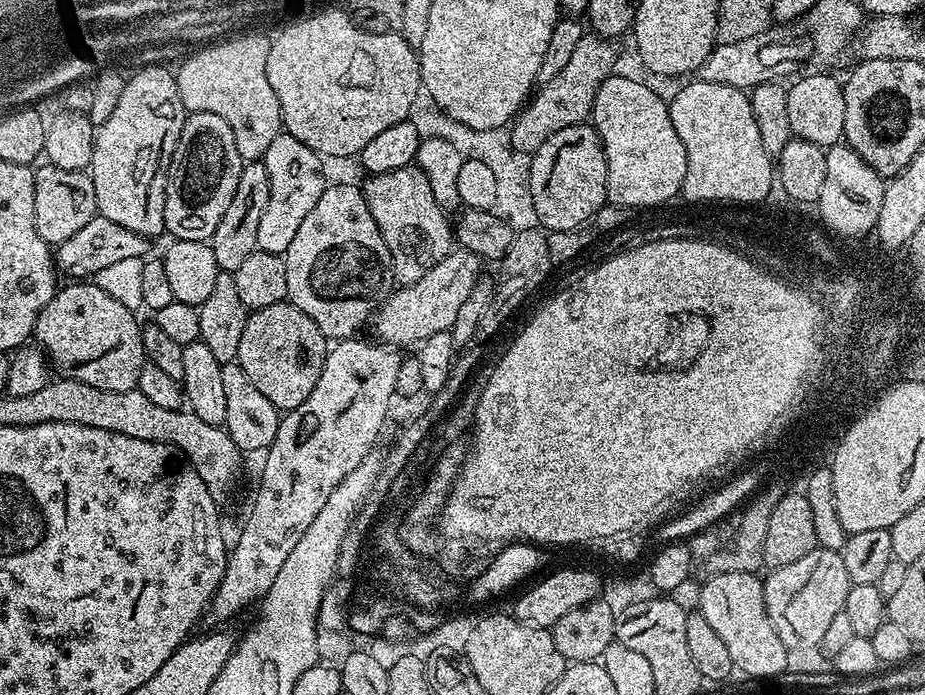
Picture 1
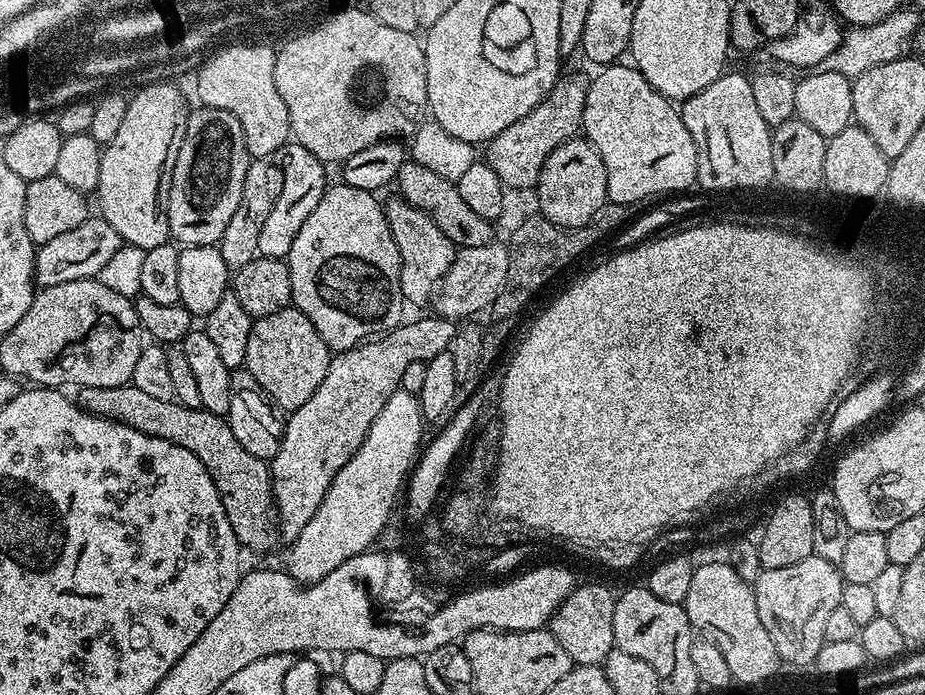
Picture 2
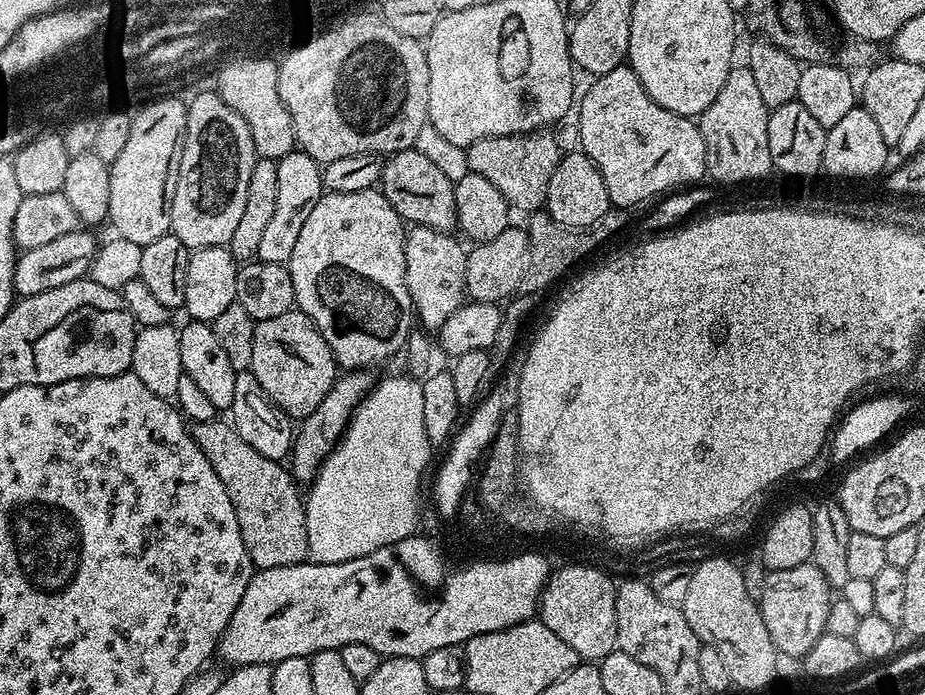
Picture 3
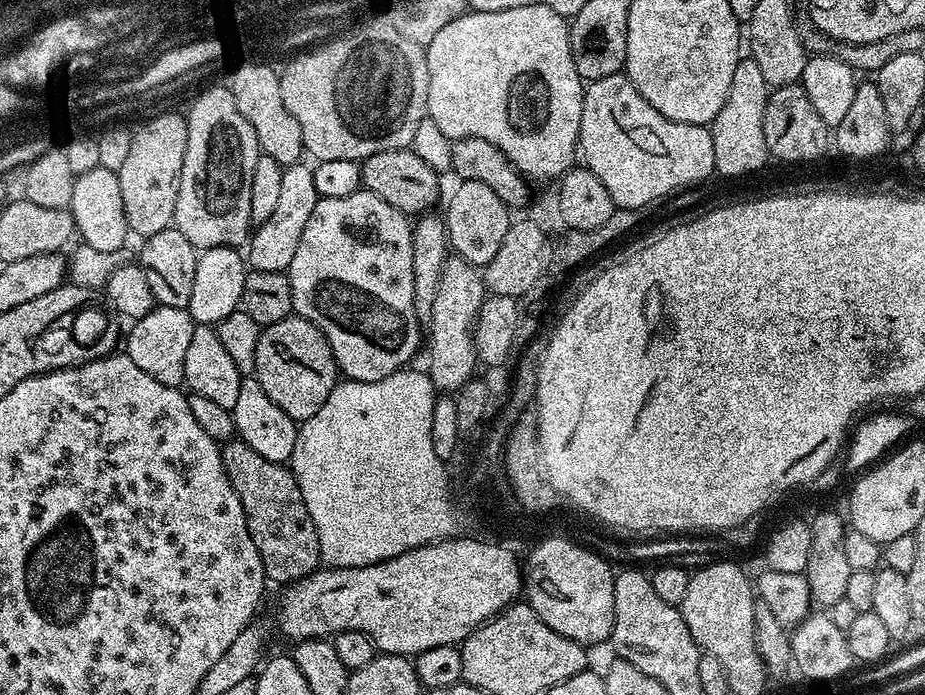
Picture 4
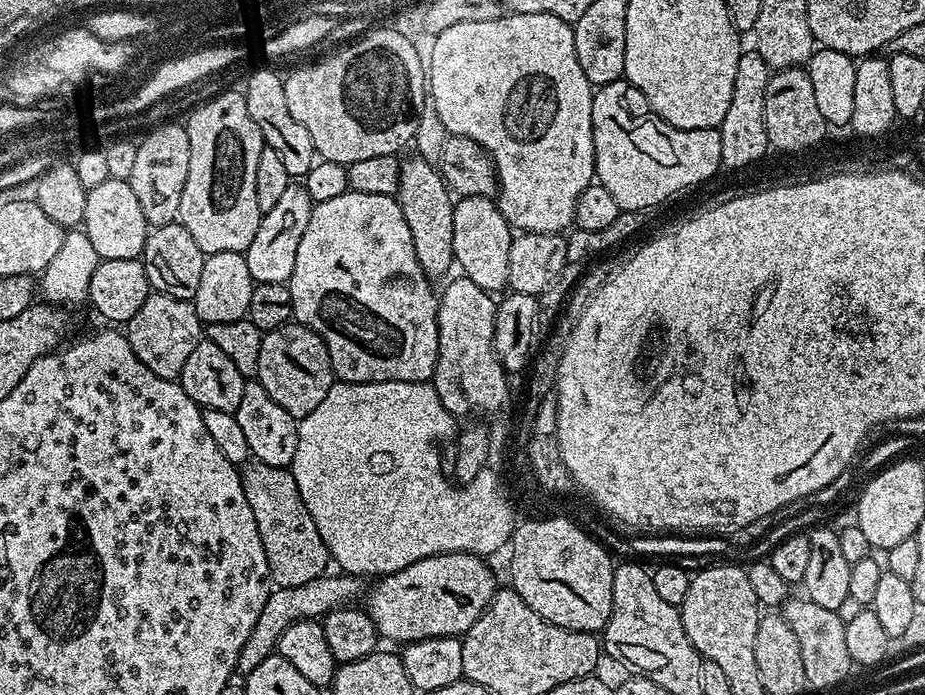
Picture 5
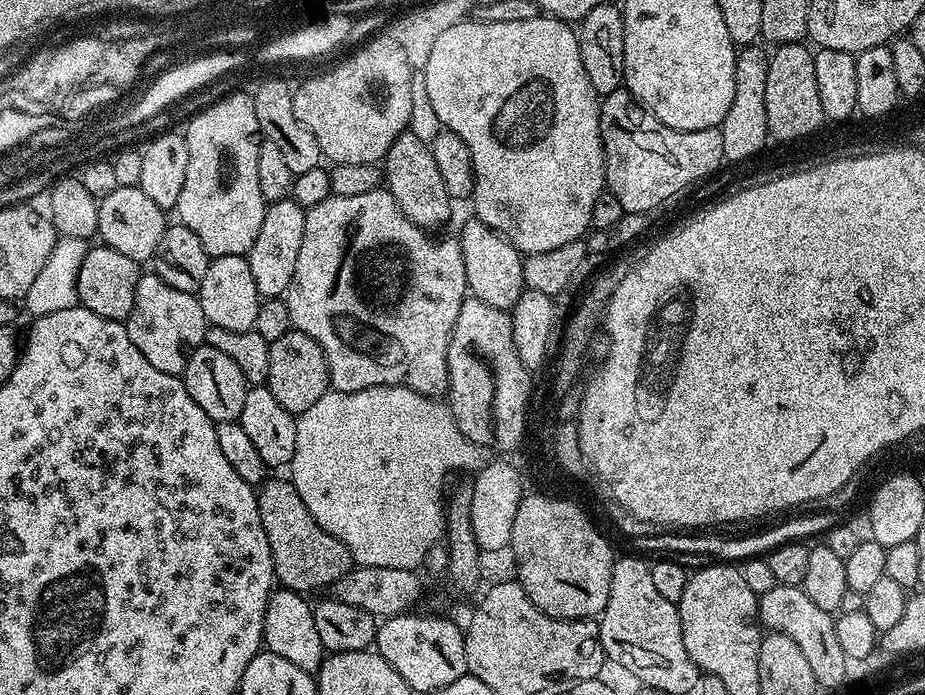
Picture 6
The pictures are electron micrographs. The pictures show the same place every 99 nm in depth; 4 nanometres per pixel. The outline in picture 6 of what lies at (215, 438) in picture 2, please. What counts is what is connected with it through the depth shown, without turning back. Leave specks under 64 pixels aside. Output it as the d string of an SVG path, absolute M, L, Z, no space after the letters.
M265 479L264 483L259 485L256 501L258 514L262 514L262 530L266 530L266 542L270 542L270 554L276 567L275 579L283 587L301 594L309 594L308 592L314 591L315 588L327 589L334 582L338 582L342 574L354 567L350 550L346 550L346 546L338 542L338 538L326 534L326 530L322 530L318 522L314 522L310 510L306 510L306 502L302 502L302 494L298 494L291 479Z

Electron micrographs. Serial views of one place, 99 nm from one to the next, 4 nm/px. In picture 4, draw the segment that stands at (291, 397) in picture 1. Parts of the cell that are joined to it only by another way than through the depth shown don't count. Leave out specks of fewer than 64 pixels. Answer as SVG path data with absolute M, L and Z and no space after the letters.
M293 314L282 318L282 322L261 327L254 378L262 390L266 390L274 406L282 409L290 419L303 422L318 414L322 402L330 398L330 390L338 383L338 369L330 342L326 342L322 330Z

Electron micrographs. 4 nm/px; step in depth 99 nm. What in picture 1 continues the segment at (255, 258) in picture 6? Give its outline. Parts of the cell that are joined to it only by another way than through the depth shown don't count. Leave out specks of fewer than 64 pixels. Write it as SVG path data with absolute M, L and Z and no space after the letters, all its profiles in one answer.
M281 131L280 135L266 146L266 154L262 163L266 166L266 174L270 182L270 202L266 202L266 210L262 214L262 222L258 222L257 249L270 254L282 254L294 242L294 234L298 234L298 226L302 226L306 214L314 210L318 198L322 198L326 187L322 158L310 146L298 142L290 133Z

